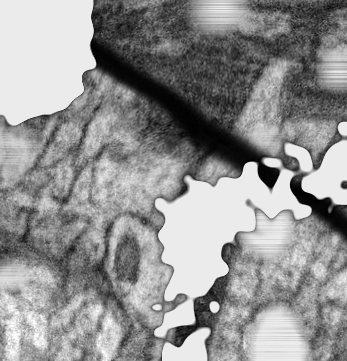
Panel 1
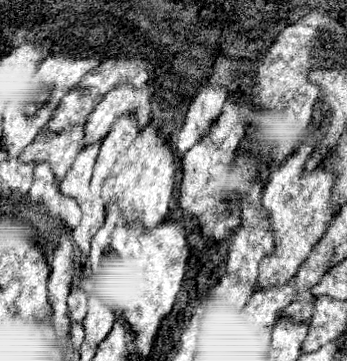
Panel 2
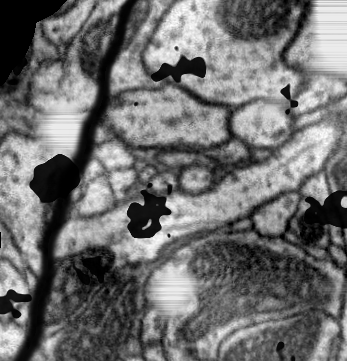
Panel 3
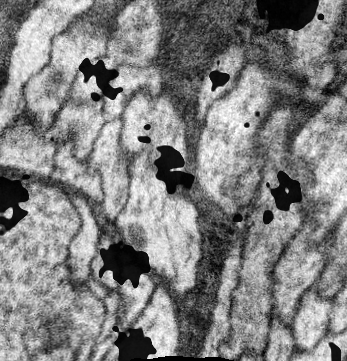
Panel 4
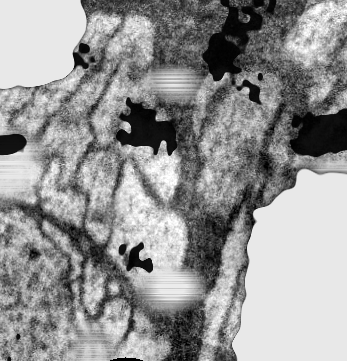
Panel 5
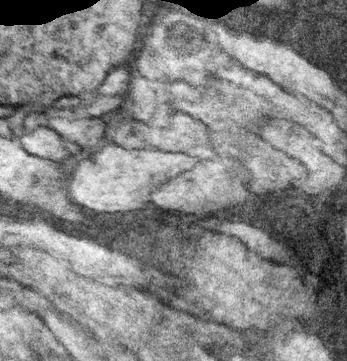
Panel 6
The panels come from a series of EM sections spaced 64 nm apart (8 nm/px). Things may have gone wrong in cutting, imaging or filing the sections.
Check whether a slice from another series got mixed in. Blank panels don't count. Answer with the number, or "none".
3

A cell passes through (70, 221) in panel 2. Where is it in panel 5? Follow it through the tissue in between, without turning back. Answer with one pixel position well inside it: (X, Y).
(66, 205)

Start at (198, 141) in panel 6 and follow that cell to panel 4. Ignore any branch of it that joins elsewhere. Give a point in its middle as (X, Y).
(107, 154)

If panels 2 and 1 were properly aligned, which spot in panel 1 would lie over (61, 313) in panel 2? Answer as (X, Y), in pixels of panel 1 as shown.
(81, 313)

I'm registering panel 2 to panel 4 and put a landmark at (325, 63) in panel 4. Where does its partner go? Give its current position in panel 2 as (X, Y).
(316, 75)

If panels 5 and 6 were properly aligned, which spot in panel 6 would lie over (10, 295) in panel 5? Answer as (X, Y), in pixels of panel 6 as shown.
(43, 33)

